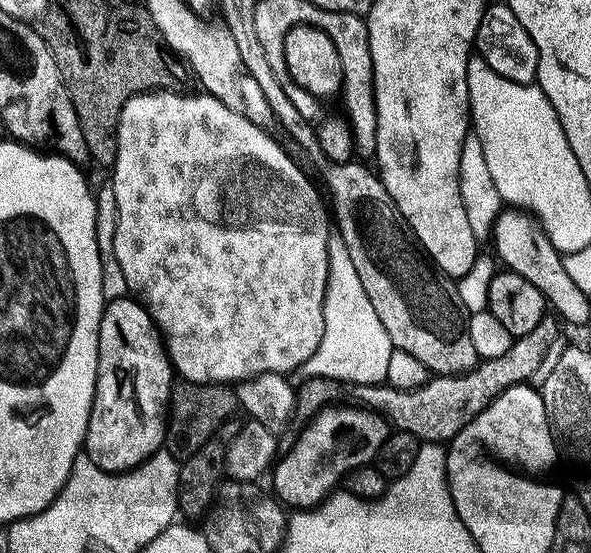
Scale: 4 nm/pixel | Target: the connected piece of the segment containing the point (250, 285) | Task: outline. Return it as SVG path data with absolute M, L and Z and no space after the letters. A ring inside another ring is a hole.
M158 91L137 94L137 96L130 99L127 103L127 107L123 109L123 115L121 116L121 122L119 123L119 131L117 132L117 164L112 166L111 169L111 173L113 173L111 188L115 191L117 210L119 211L117 234L115 235L115 255L119 255L119 267L123 267L123 275L127 275L127 287L129 288L130 294L145 306L146 311L151 315L151 319L155 322L157 328L160 329L165 347L169 350L169 359L173 362L173 368L182 378L184 378L184 380L194 381L200 385L227 385L233 387L240 382L250 381L252 377L262 377L268 373L279 373L282 375L293 373L297 368L303 367L303 365L315 355L315 351L319 350L319 345L323 342L324 303L328 291L329 275L328 251L329 239L331 236L331 213L327 208L326 200L324 203L321 199L322 190L320 188L317 190L316 187L313 186L312 179L309 178L287 154L285 154L284 147L276 141L276 136L274 136L272 132L265 132L253 123L248 122L247 119L241 115L237 115L231 111L230 108L225 107L223 103L215 97L210 97L208 95L200 95L201 97L184 97L183 94L175 92L176 91ZM251 161L265 161L265 187L263 187L263 191L265 191L265 201L261 201L261 203L255 201L255 211L249 211L249 209L251 209L251 201L249 201L251 193L249 193L249 191L253 189L251 181L249 181L249 179L247 179L247 181L245 181L245 179L237 181L237 175L241 175L245 163L251 163ZM227 197L233 199L233 201L231 201L231 203L235 203L233 207L227 205Z

